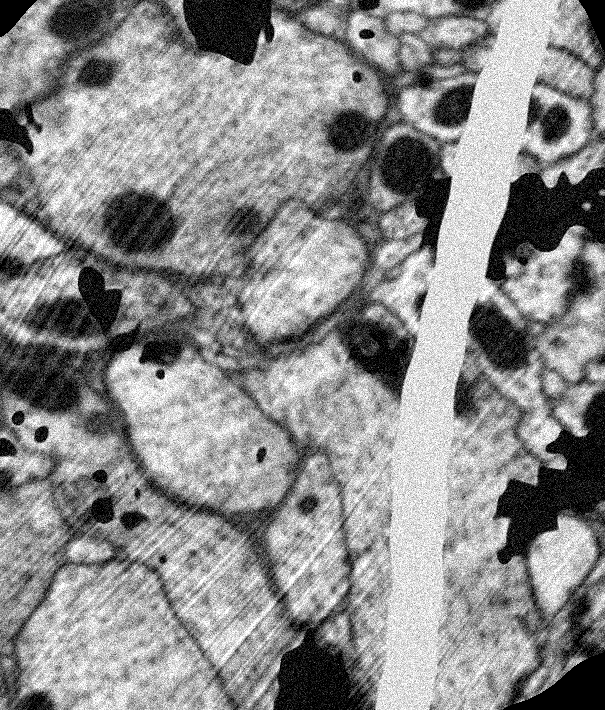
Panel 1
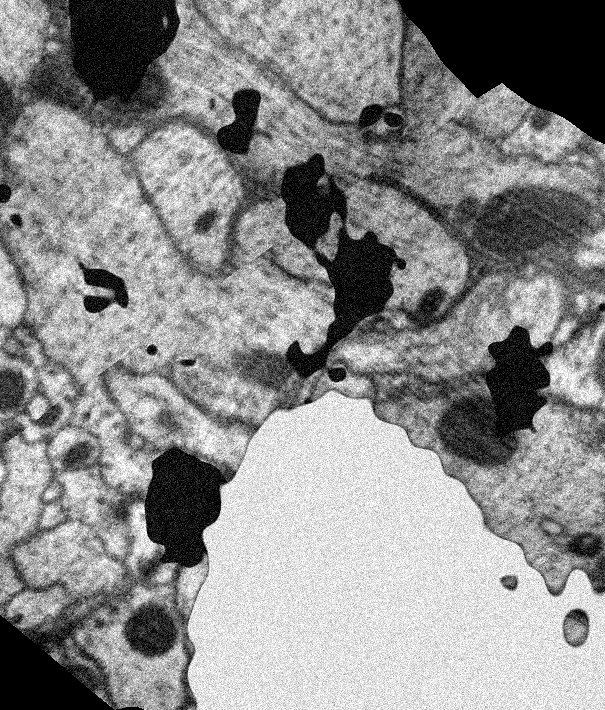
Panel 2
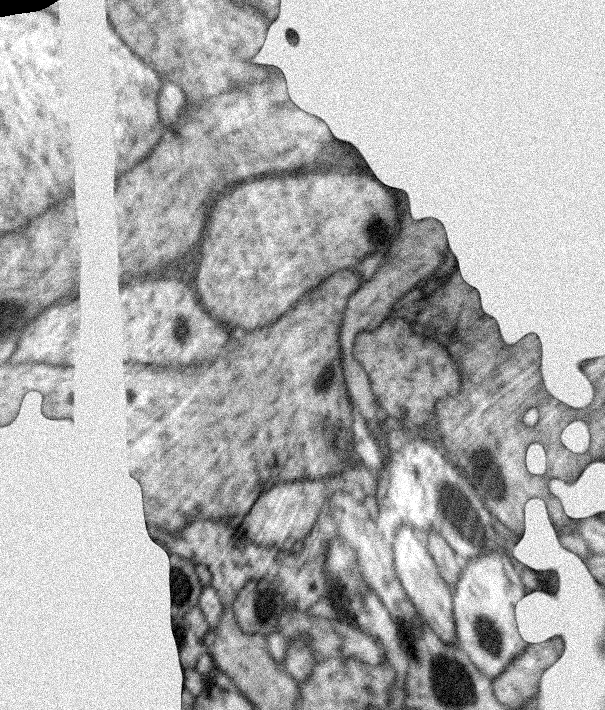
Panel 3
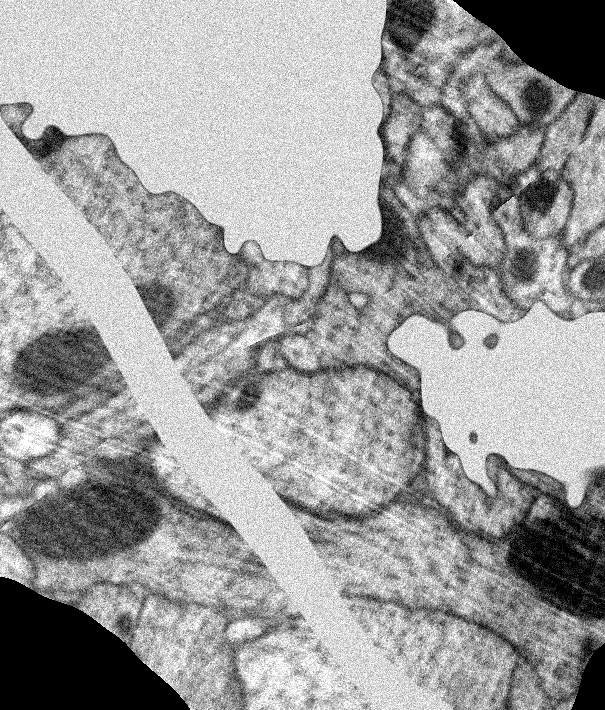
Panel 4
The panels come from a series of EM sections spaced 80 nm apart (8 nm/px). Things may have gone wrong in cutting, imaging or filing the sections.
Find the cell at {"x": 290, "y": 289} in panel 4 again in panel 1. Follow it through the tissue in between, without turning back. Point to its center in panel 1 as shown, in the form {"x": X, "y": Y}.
{"x": 306, "y": 263}

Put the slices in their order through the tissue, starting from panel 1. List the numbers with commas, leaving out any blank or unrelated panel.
1, 2, 3, 4

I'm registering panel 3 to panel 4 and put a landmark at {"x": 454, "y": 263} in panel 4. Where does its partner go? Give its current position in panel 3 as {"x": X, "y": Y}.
{"x": 281, "y": 467}

